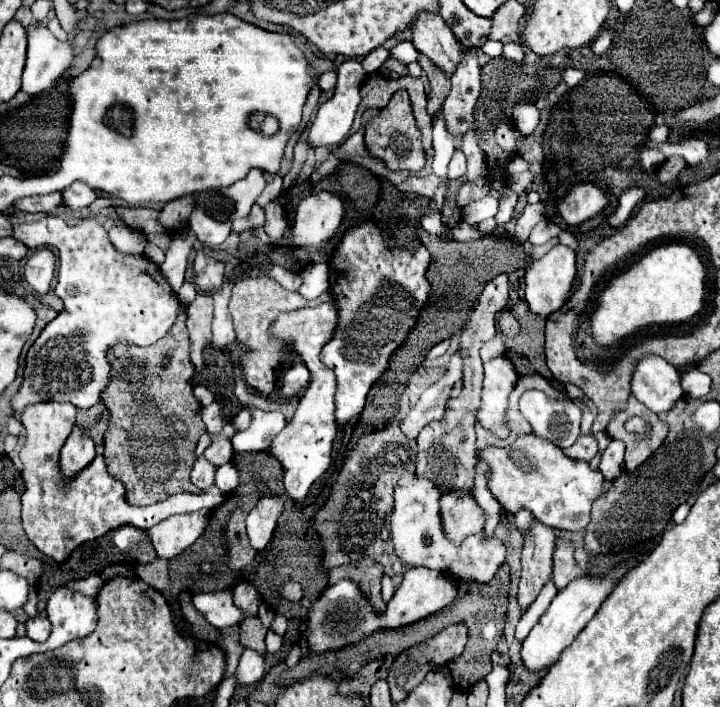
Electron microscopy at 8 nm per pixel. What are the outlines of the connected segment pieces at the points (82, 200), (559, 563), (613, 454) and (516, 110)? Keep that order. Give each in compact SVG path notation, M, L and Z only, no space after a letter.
M73 182L69 188L63 190L63 204L71 210L81 210L83 206L89 206L93 196L93 188L89 188L85 182Z
M561 536L557 540L557 550L553 554L553 580L555 586L561 590L565 588L571 580L583 576L583 570L575 562L575 546L567 536Z
M611 440L609 446L601 452L601 474L605 480L615 480L623 472L623 450L625 444L621 440Z
M517 102L513 106L513 120L515 126L521 130L521 134L529 136L539 124L539 110L531 102Z

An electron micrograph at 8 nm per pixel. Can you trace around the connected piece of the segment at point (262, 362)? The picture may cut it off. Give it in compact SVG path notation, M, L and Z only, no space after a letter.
M249 278L249 280L237 282L237 286L233 288L233 298L229 302L229 308L233 308L233 322L235 322L237 340L241 340L241 343L247 348L251 348L251 353L243 355L239 361L240 366L243 366L243 370L245 370L245 382L249 386L259 390L261 394L271 394L275 388L275 368L281 362L283 346L271 338L269 326L279 316L279 312L297 310L307 304L315 306L315 304L321 304L327 300L331 300L329 292L325 296L321 296L317 302L307 302L297 292L285 290L273 278Z

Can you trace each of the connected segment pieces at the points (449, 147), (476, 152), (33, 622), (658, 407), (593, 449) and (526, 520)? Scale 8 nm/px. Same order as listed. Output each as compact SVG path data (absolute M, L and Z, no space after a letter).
M437 116L435 126L433 126L433 150L435 150L433 174L439 178L445 178L447 176L447 164L449 164L455 148L453 148L453 136L447 132L441 116Z
M469 130L465 136L463 136L463 146L461 150L465 152L467 156L467 180L469 182L475 182L477 178L485 176L487 174L487 156L483 154L483 150L477 146L477 138L475 138L475 132Z
M45 616L29 618L27 620L27 636L35 642L45 642L51 636L51 622Z
M645 354L633 370L631 392L651 412L665 412L683 396L677 368L661 356Z
M581 434L579 438L577 438L577 442L573 444L573 446L569 446L569 448L565 448L563 450L565 452L565 456L569 456L569 458L575 458L575 460L591 460L597 452L599 452L599 448L597 448L597 440L595 440L595 436L593 434Z
M519 510L519 512L515 514L515 526L517 526L521 532L523 532L523 530L529 530L531 522L533 522L533 514L531 514L529 510Z

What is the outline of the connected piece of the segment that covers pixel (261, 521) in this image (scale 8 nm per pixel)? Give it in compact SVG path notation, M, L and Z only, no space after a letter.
M271 496L259 500L259 504L247 514L247 536L255 550L259 552L265 550L281 512L283 512L283 500Z

